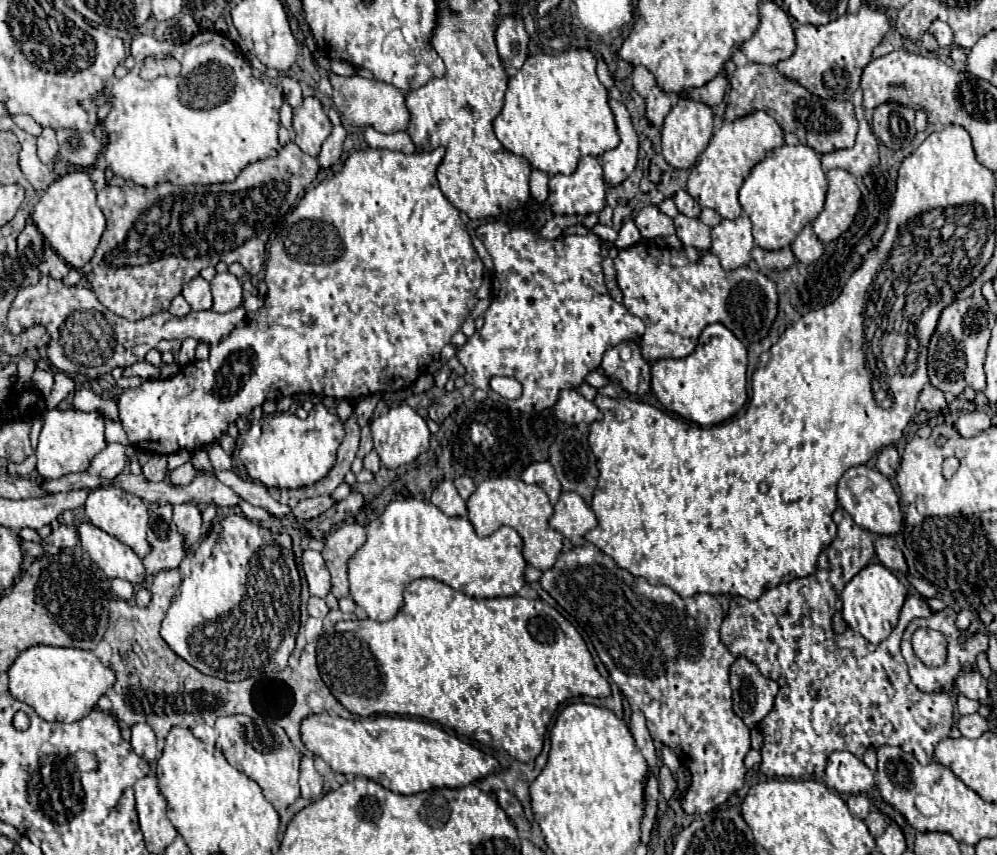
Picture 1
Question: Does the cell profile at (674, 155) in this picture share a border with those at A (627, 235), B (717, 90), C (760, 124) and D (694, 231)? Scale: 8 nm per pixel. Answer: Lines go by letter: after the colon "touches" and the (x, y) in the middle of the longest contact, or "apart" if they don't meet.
A: apart
B: touches (696, 101)
C: touches (705, 147)
D: apart

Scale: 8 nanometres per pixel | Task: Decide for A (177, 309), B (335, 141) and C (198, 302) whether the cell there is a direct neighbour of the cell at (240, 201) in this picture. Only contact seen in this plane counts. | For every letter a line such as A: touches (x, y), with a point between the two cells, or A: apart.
A: touches (172, 300)
B: touches (319, 164)
C: touches (188, 281)

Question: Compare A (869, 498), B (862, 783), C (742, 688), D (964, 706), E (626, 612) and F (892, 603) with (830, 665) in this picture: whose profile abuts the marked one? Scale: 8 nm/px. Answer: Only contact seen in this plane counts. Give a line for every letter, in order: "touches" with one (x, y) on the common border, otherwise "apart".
A: touches (855, 521)
B: touches (839, 750)
C: touches (757, 667)
D: touches (954, 706)
E: touches (722, 640)
F: touches (888, 634)

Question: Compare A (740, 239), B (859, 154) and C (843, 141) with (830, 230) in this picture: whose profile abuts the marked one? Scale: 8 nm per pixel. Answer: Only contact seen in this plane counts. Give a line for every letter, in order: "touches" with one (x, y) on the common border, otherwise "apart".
A: apart
B: touches (842, 169)
C: apart

